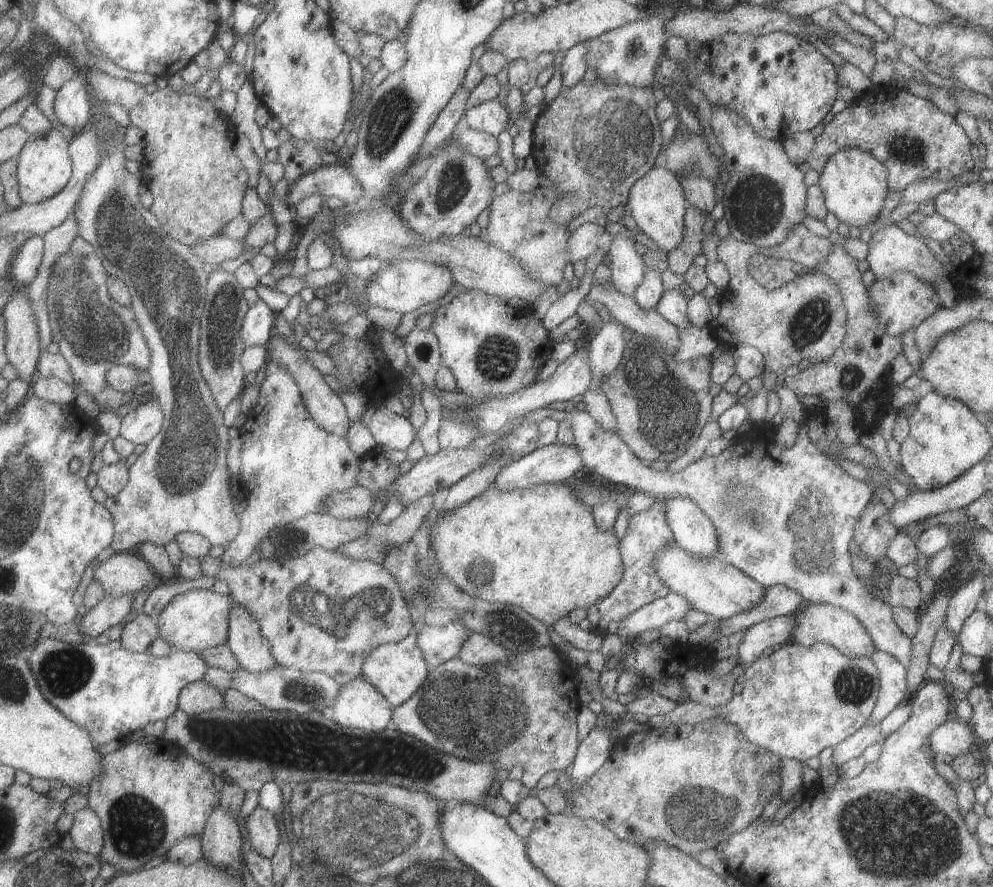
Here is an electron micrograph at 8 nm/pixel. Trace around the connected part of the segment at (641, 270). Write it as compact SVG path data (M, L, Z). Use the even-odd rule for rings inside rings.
M612 237L612 243L606 254L610 283L617 292L633 297L635 289L641 284L645 276L647 265L643 257L639 256L633 248L632 239Z

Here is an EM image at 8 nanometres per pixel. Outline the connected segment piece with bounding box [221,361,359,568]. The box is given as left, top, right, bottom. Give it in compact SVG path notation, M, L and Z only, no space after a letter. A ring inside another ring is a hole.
M278 361L269 362L267 369L267 375L265 380L262 383L262 388L259 395L258 402L249 410L246 417L246 423L240 428L244 438L244 447L242 452L242 479L243 479L243 490L249 494L247 499L247 507L243 509L243 513L241 513L240 519L242 520L242 531L239 533L239 536L228 546L225 548L225 552L221 559L223 559L227 564L227 568L239 565L243 565L245 560L259 548L259 544L265 540L270 533L279 529L280 527L287 526L289 523L293 521L299 520L303 518L306 514L309 513L319 513L325 508L327 498L334 494L335 491L347 491L350 490L351 487L357 484L357 474L359 468L359 460L357 455L350 449L350 445L347 442L346 437L340 437L339 435L331 434L330 432L324 431L319 423L313 420L309 409L304 401L304 396L302 390L299 386L298 380L295 380L295 377L288 371L285 367L283 367Z

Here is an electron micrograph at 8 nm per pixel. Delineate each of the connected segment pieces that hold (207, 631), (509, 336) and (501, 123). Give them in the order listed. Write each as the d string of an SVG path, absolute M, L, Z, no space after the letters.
M193 589L175 596L156 618L163 637L173 650L202 653L208 648L227 645L230 639L230 612L234 607L231 595L212 589Z
M463 289L457 294L457 296L453 297L450 302L437 307L433 312L433 318L429 330L437 337L441 366L447 367L453 373L458 391L465 396L479 399L490 399L491 397L508 395L509 393L515 392L526 387L528 384L535 382L535 380L537 380L538 368L544 363L552 342L551 337L549 336L549 331L543 326L542 321L538 320L537 317L533 315L530 308L520 309L517 307L511 307L505 300L502 302L498 296L473 289Z
M497 98L482 102L464 112L466 126L496 137L510 125L509 113Z

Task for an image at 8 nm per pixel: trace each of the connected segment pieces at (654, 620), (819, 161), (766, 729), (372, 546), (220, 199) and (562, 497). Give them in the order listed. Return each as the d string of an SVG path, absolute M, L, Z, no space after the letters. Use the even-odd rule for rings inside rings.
M668 592L663 598L628 614L610 631L613 630L623 642L629 637L636 640L637 635L648 628L661 628L668 620L683 619L689 609L691 608L685 597Z
M887 88L883 92L869 92L859 102L847 105L841 112L823 127L821 134L814 138L814 146L809 153L807 163L809 168L818 172L830 156L839 149L856 148L871 154L888 170L888 190L900 192L910 183L921 179L951 180L968 171L974 161L971 159L973 141L965 135L965 131L955 121L955 117L941 112L930 100L916 97L906 88Z
M789 640L767 657L758 659L744 669L744 682L740 695L733 695L720 707L704 707L693 701L683 701L664 715L664 724L695 724L720 717L734 724L743 736L757 746L804 764L811 756L817 756L823 748L835 746L863 726L873 710L879 692L877 669L870 657L846 657L835 647L815 643L807 648Z
M425 495L407 506L387 525L377 523L376 514L371 517L372 527L357 540L341 543L335 550L339 555L356 561L373 561L382 564L389 547L414 539L413 533L423 522L427 512L433 508L433 495Z
M94 69L90 73L89 84L93 88L95 98L103 99L107 104L122 105L130 115L131 124L144 131L144 158L140 172L154 196L150 209L159 217L164 230L176 241L185 243L190 248L194 247L213 235L219 235L231 219L241 216L243 198L249 188L249 172L235 154L235 141L239 140L241 135L232 115L219 111L219 108L215 108L213 100L205 95L176 94L165 83L149 94L141 84Z
M565 483L534 484L526 489L510 491L500 491L495 487L489 487L453 510L444 513L436 512L436 515L432 516L432 519L428 521L428 536L425 542L430 543L438 570L443 576L447 577L457 588L460 588L469 595L492 603L515 605L522 608L525 613L540 620L548 629L551 628L556 620L567 616L572 609L585 609L595 601L605 598L622 577L623 565L618 547L619 541L615 538L613 528L609 531L600 531L595 526L591 509L582 502L579 502Z

